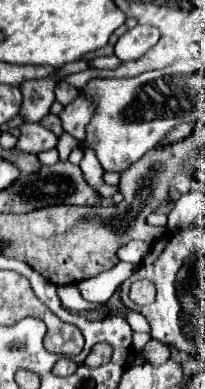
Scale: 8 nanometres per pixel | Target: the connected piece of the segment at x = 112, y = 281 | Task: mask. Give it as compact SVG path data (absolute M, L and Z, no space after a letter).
M118 263L114 269L104 271L100 275L94 275L90 279L82 279L76 283L78 291L82 293L82 297L86 301L92 303L106 303L112 293L116 291L116 287L128 279L134 273L134 265L132 263Z

